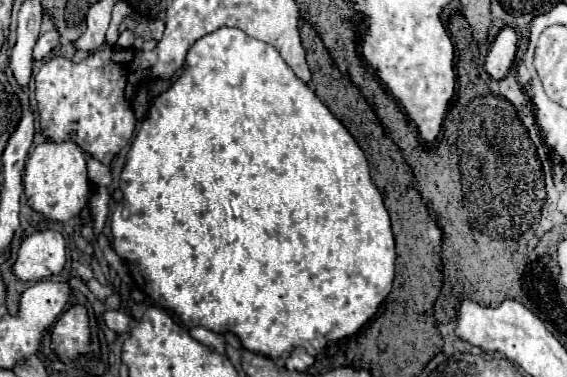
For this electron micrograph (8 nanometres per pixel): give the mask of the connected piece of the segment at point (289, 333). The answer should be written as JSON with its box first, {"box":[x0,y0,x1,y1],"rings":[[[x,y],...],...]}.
{"box":[111,27,395,361],"rings":[[[223,27],[205,35],[191,47],[185,59],[185,71],[171,89],[153,101],[149,117],[141,123],[127,153],[119,189],[123,197],[111,215],[113,249],[127,261],[133,281],[185,327],[201,325],[215,333],[227,329],[241,339],[245,349],[261,353],[273,361],[285,361],[299,347],[315,357],[329,343],[355,335],[376,315],[385,297],[391,293],[395,277],[395,241],[383,197],[369,177],[365,153],[345,125],[335,119],[335,115],[301,79],[297,79],[279,51],[269,43],[249,37],[241,29]]]}

